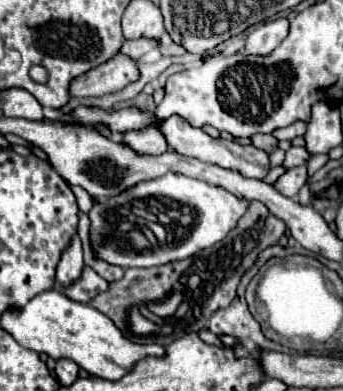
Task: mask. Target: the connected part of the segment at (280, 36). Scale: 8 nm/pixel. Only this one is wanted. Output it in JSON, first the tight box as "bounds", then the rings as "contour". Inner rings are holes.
{"bounds":[244,18,288,56],"contour":[[[278,18],[266,24],[256,26],[248,36],[244,44],[244,54],[254,56],[268,56],[288,34],[288,20]]]}

